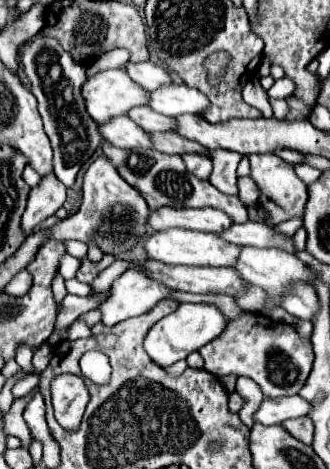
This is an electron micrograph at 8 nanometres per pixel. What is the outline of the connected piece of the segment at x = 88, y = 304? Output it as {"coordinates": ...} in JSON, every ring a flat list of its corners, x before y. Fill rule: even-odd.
{"coordinates":[[110,290,96,292,96,294,88,296,88,298,80,298,80,296,72,296,72,294,68,294,68,296,64,298,64,302,62,302,62,304,64,304,62,312,58,312,56,328,66,328,66,326,72,324,80,314,98,308,98,304,102,302,102,296,106,296,106,292,110,292]]}

